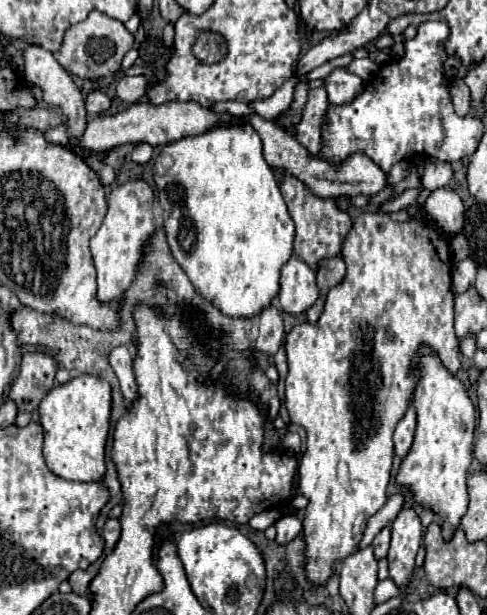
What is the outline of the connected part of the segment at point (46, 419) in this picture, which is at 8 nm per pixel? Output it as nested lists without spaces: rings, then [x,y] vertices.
[[[80,374],[48,392],[40,402],[40,424],[44,428],[44,458],[48,468],[66,480],[100,482],[106,472],[106,440],[110,430],[112,390],[98,376]]]

